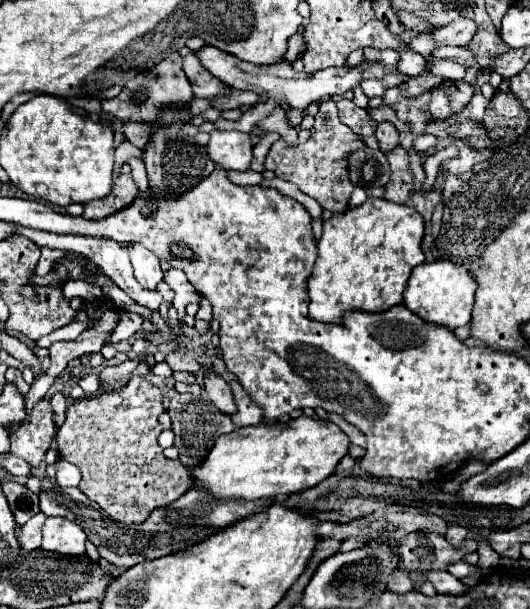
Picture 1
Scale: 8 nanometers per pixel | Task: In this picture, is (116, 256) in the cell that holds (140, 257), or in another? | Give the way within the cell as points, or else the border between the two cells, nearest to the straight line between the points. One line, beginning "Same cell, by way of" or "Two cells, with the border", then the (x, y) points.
Two cells, with the border (129, 247), (130, 260), (134, 269), (135, 279), (140, 283), (140, 286), (143, 286), (145, 289), (148, 289), (149, 291), (156, 291)

